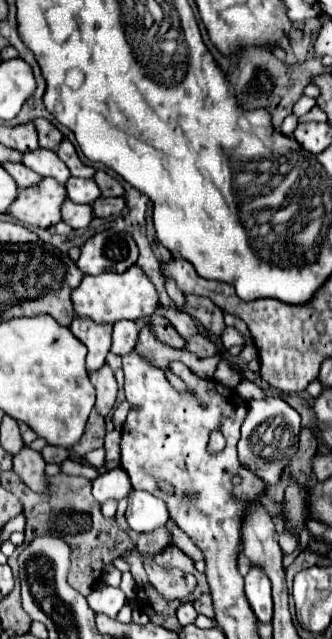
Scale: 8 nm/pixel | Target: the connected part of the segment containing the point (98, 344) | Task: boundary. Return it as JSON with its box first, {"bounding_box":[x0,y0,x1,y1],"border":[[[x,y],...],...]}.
{"bounding_box":[69,317,111,371],"border":[[[75,317],[69,325],[71,333],[87,345],[87,371],[97,371],[103,367],[105,357],[111,347],[111,325],[97,325],[95,321],[89,321],[87,317]]]}

